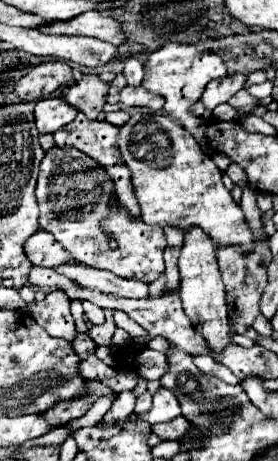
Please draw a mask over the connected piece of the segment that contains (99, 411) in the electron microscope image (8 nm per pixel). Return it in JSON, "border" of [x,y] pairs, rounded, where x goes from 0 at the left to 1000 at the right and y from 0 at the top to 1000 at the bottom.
{"border":[[[406,861],[356,863],[299,905],[259,911],[241,926],[255,935],[273,935],[284,928],[342,924],[399,885],[410,868]]]}

